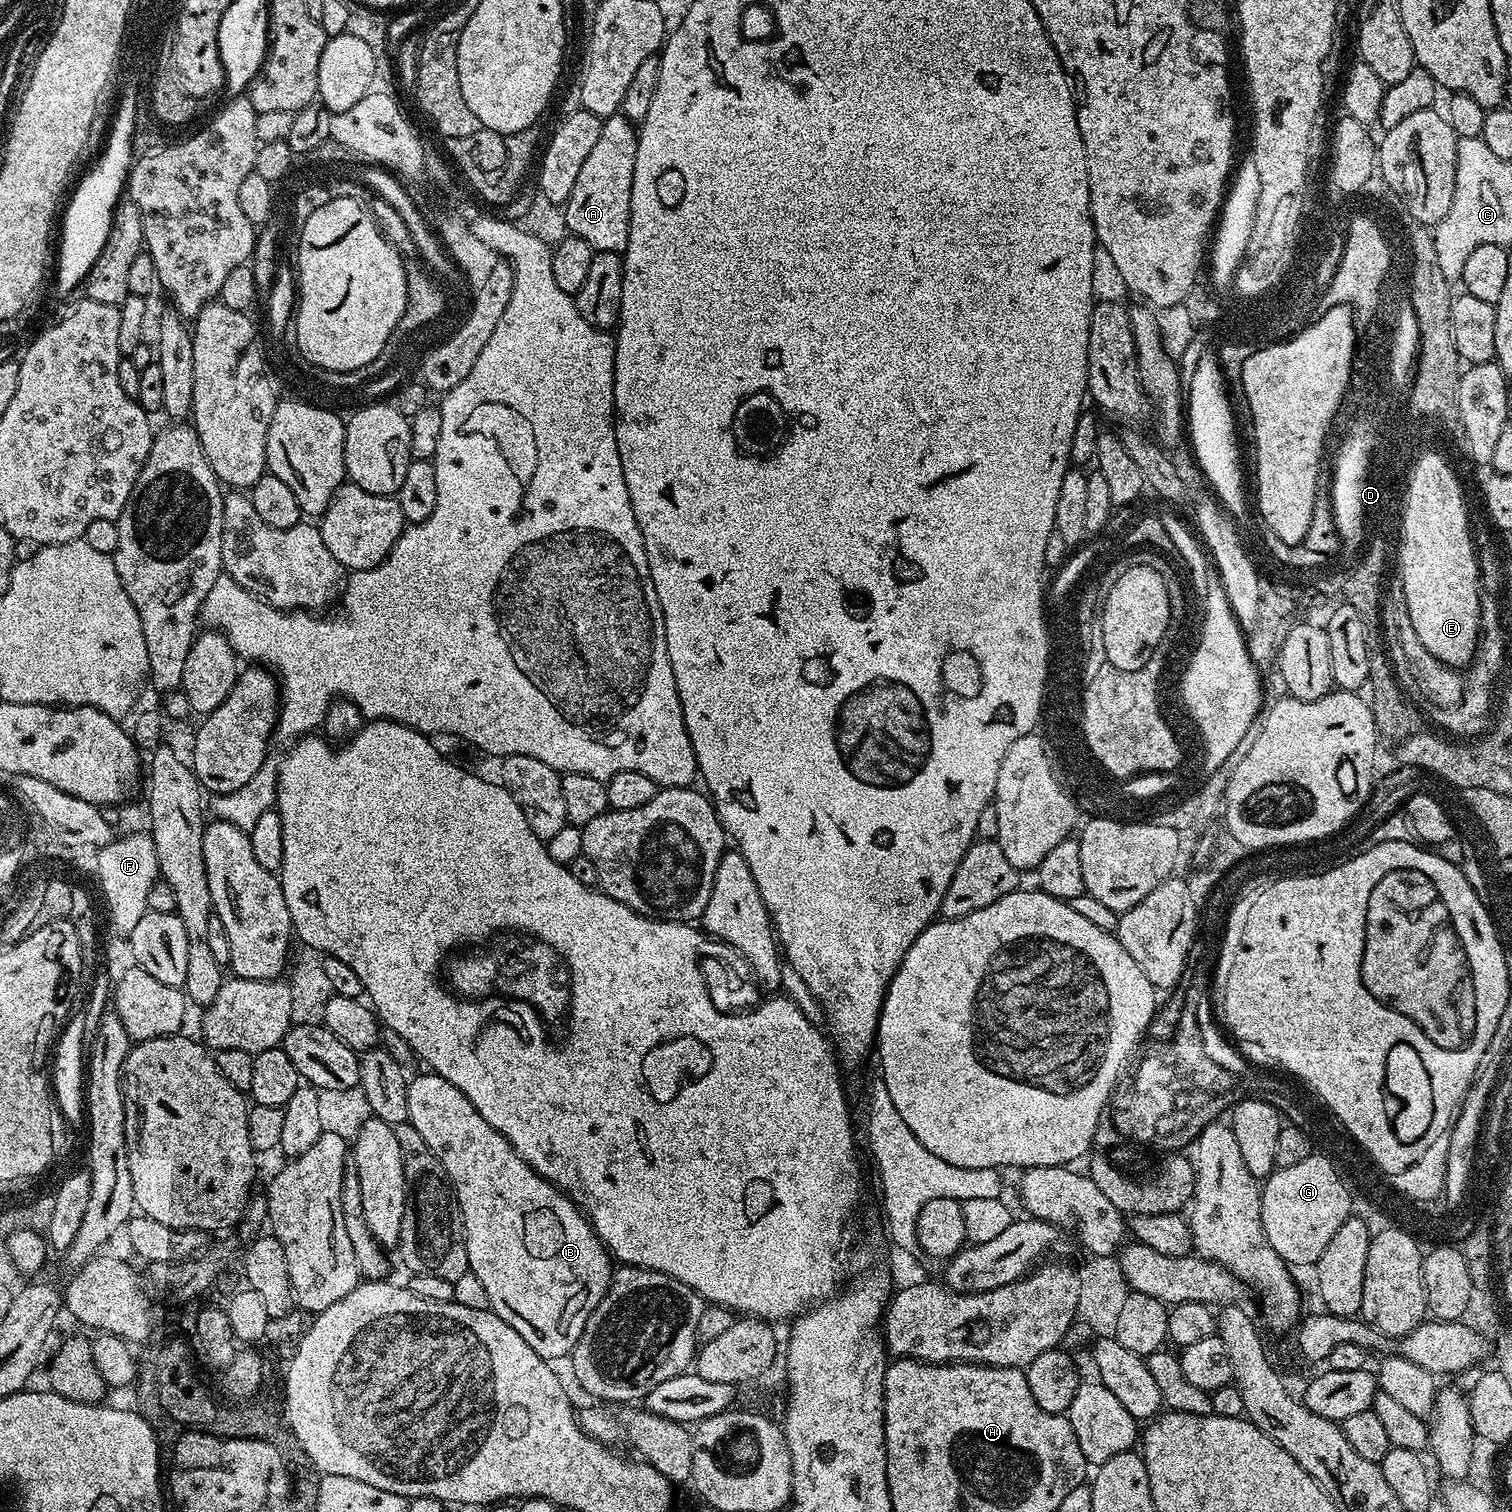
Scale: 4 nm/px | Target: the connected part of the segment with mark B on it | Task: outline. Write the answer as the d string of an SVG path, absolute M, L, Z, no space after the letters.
M435 1074L427 1075L411 1077L408 1080L408 1089L406 1090L408 1123L414 1126L414 1130L418 1130L418 1134L422 1134L426 1146L430 1146L430 1150L434 1150L434 1158L438 1158L438 1162L442 1162L442 1166L446 1166L448 1183L456 1192L456 1201L460 1207L460 1219L464 1222L464 1241L466 1242L469 1269L474 1274L478 1274L478 1279L482 1281L482 1286L490 1298L491 1311L495 1312L498 1318L502 1318L502 1322L506 1322L506 1326L514 1326L514 1330L518 1330L518 1334L522 1334L522 1338L526 1338L526 1342L538 1355L549 1362L556 1362L559 1356L567 1357L578 1342L590 1314L596 1309L598 1302L602 1302L608 1285L612 1282L614 1261L608 1255L608 1250L598 1238L598 1234L593 1230L588 1217L577 1208L571 1198L564 1195L552 1181L538 1175L517 1154L514 1146L510 1146L507 1138L498 1134L498 1130L494 1130L494 1126L490 1126L490 1122L486 1122L486 1118L482 1118L482 1114L478 1114L474 1102L470 1102L470 1098L466 1098L466 1094L462 1094L462 1090L458 1090L453 1084L446 1082L446 1078Z

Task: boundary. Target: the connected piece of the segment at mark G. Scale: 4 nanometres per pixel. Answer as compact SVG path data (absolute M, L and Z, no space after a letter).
M1324 1154L1304 1156L1295 1166L1277 1168L1263 1181L1260 1190L1262 1230L1278 1254L1289 1266L1314 1266L1322 1258L1322 1250L1330 1246L1330 1238L1338 1234L1338 1226L1353 1215L1353 1193L1339 1177L1338 1170Z

